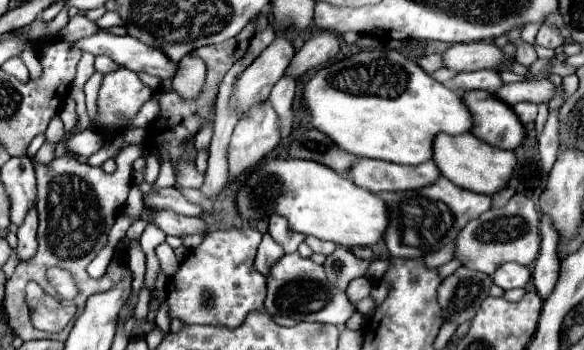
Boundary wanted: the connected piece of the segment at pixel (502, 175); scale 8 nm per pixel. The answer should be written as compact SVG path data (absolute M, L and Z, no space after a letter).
M472 133L468 135L438 135L434 139L434 163L440 167L442 175L446 179L450 179L452 183L456 183L458 187L476 191L476 193L484 193L484 195L494 195L500 189L504 189L508 185L508 181L514 175L514 167L516 167L516 155L514 151L504 151L504 149L496 149L484 141L480 141L478 137L474 137Z

